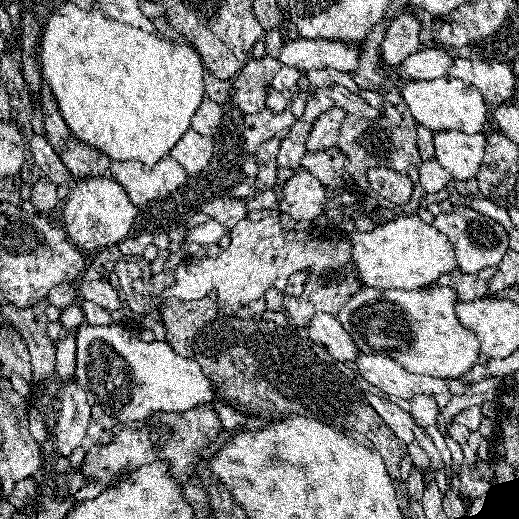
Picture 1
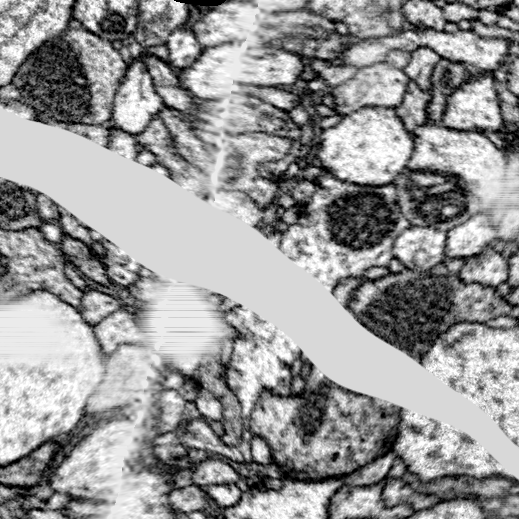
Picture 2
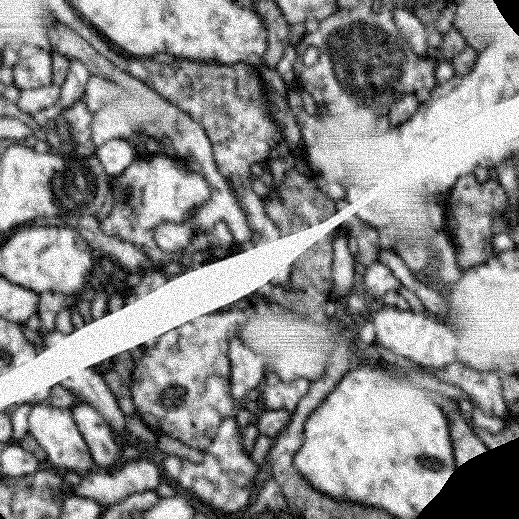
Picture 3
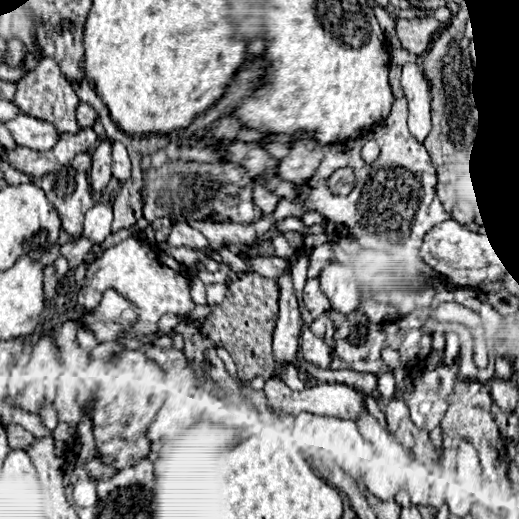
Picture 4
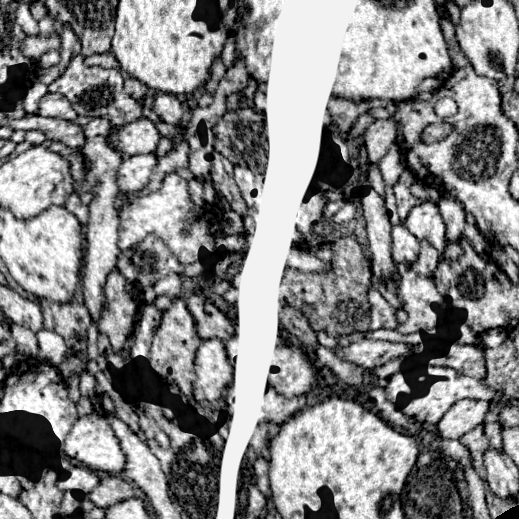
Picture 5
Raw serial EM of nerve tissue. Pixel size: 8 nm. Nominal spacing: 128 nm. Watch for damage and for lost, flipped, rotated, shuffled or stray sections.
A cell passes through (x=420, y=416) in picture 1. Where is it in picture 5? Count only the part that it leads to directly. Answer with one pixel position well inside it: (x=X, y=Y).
(x=53, y=105)

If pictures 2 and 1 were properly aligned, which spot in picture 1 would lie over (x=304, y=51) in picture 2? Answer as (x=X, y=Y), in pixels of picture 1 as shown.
(x=482, y=160)

